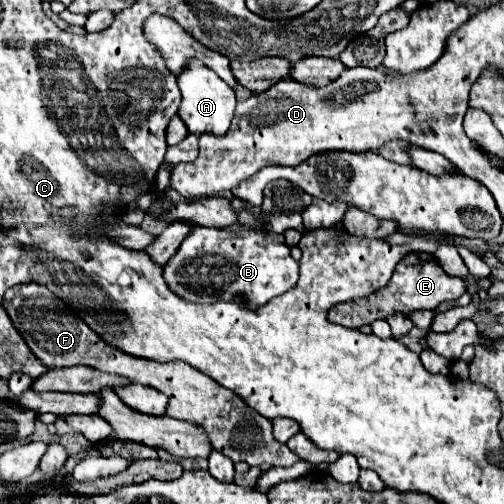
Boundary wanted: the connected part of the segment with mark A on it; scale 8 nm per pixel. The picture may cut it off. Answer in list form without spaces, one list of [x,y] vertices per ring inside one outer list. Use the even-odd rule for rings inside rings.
[[[189,60],[185,70],[177,76],[177,84],[181,90],[181,104],[179,104],[179,116],[189,128],[191,134],[205,134],[213,132],[217,136],[223,136],[229,126],[235,112],[235,92],[231,86],[227,86],[211,68],[207,68],[201,60]]]

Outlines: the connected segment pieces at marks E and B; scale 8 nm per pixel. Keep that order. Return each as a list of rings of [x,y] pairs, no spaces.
[[[411,252],[401,260],[389,280],[389,284],[367,298],[357,298],[351,302],[341,302],[329,310],[329,322],[345,326],[345,328],[361,328],[379,318],[387,318],[391,314],[411,314],[415,310],[433,310],[445,300],[457,300],[465,294],[465,284],[459,278],[451,278],[437,264],[433,254],[427,252]]]
[[[195,226],[181,242],[177,254],[163,266],[163,276],[169,290],[187,302],[215,304],[219,300],[235,300],[237,296],[243,298],[249,310],[257,310],[297,284],[299,262],[287,254],[281,234]]]

